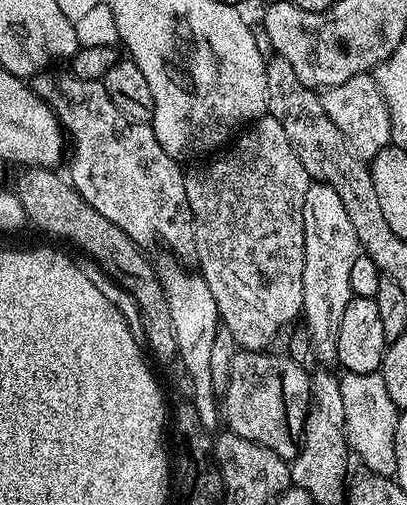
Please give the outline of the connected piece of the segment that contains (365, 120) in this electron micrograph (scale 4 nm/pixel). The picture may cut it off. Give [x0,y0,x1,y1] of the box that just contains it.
[319,73,391,163]

